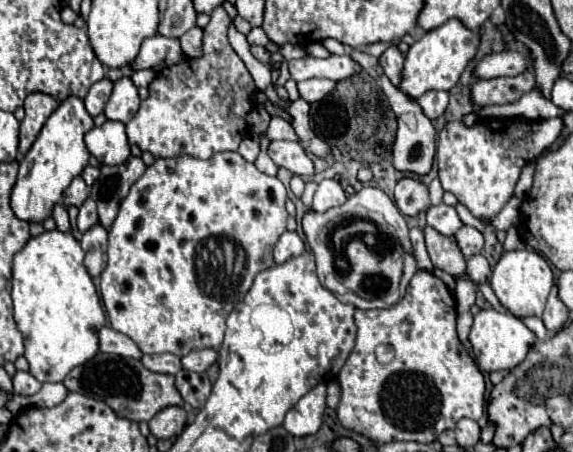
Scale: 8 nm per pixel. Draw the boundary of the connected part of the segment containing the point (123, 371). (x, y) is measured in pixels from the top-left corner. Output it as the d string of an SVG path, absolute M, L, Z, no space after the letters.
M98 353L94 359L72 369L70 375L64 379L64 385L68 387L68 391L76 391L76 393L94 397L98 401L104 401L118 415L132 421L150 421L158 411L162 411L162 407L184 405L184 399L174 385L174 375L154 373L142 367L142 361L126 359L120 355Z

